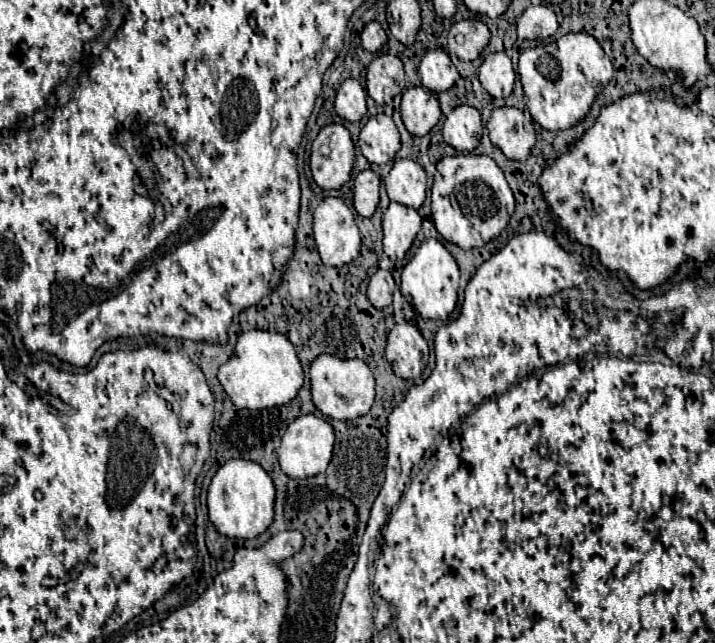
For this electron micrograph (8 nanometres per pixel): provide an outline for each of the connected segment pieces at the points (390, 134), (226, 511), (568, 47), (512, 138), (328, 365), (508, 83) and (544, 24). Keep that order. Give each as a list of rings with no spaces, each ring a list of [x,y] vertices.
[[[383,113],[371,117],[359,133],[359,147],[369,163],[391,163],[401,147],[399,131],[393,119]]]
[[[233,459],[227,461],[209,485],[207,495],[207,507],[209,507],[209,521],[215,525],[215,529],[231,539],[255,539],[261,535],[275,517],[275,487],[267,471],[245,459]]]
[[[569,33],[555,43],[525,49],[519,57],[519,79],[533,121],[557,133],[571,129],[589,115],[597,93],[613,79],[613,65],[595,37],[587,33]]]
[[[495,109],[487,123],[487,129],[491,143],[499,147],[507,159],[525,161],[531,155],[531,149],[535,145],[535,131],[525,129],[525,117],[521,109]]]
[[[319,355],[311,365],[311,393],[315,407],[339,421],[357,419],[367,415],[375,399],[375,379],[369,367],[361,359],[337,359],[331,355]]]
[[[491,53],[479,67],[479,79],[493,99],[507,99],[515,87],[515,71],[505,53]]]
[[[531,5],[519,19],[517,19],[517,33],[519,39],[547,39],[555,35],[559,23],[555,13],[547,5]]]

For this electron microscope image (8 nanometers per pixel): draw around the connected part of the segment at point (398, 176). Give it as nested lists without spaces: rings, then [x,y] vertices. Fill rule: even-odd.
[[[399,159],[389,171],[385,179],[385,187],[391,201],[419,209],[425,201],[427,177],[419,163],[409,159]]]

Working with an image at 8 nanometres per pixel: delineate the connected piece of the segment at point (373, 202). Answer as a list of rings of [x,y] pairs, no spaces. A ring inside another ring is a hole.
[[[367,169],[355,177],[353,207],[361,217],[371,217],[379,205],[379,177]]]

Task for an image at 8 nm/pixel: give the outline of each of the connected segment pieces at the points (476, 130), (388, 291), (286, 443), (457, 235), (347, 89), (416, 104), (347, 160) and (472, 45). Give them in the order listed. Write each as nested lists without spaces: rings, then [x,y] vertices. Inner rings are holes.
[[[475,107],[453,109],[443,123],[443,139],[457,151],[473,151],[481,141],[481,115]]]
[[[379,269],[369,281],[367,299],[375,309],[385,309],[393,301],[393,289],[395,289],[395,281],[391,273],[385,269]]]
[[[303,415],[297,417],[281,437],[281,447],[279,447],[279,465],[281,471],[291,477],[291,479],[305,479],[313,477],[319,473],[325,473],[329,461],[331,461],[331,449],[333,449],[333,429],[327,421],[315,417],[315,415]]]
[[[487,155],[443,157],[431,187],[431,219],[439,235],[461,249],[475,249],[497,237],[515,211],[515,197],[503,171]]]
[[[347,79],[337,91],[335,111],[345,121],[359,121],[367,113],[367,93],[359,81]]]
[[[423,87],[407,89],[401,101],[401,117],[403,117],[405,129],[411,135],[415,137],[427,135],[441,117],[437,95]]]
[[[343,125],[323,127],[311,145],[311,173],[321,189],[339,189],[351,177],[355,145]]]
[[[465,19],[451,27],[455,35],[455,47],[451,49],[461,61],[473,61],[489,43],[489,29],[477,19]]]

